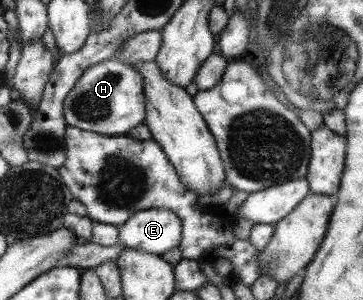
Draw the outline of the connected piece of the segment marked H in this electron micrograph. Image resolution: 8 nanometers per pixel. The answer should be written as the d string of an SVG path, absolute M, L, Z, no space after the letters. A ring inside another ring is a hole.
M109 57L88 67L76 81L64 101L63 115L69 127L79 127L103 135L125 136L129 129L137 127L146 119L146 94L144 75L126 61Z

